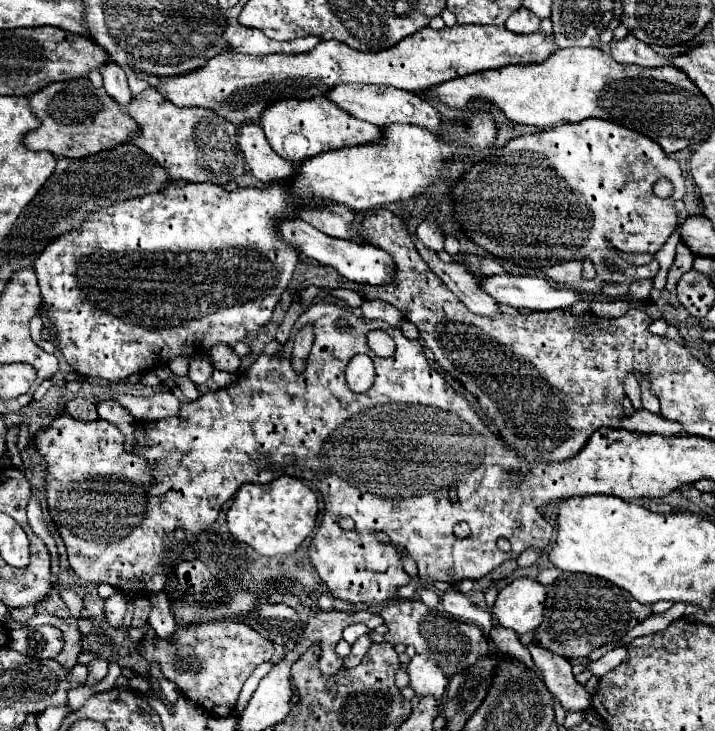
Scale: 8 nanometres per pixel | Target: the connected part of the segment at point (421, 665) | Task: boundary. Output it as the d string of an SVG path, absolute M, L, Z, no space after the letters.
M416 654L408 662L406 672L410 676L410 684L408 686L418 696L434 696L434 698L440 698L446 692L448 678L442 676L442 670L438 668L438 664L434 664L434 660Z

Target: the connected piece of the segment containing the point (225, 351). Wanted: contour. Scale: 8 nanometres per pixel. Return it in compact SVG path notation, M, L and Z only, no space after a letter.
M216 344L213 346L209 352L209 357L216 370L234 372L236 366L240 366L238 354L230 346L226 346L226 344Z

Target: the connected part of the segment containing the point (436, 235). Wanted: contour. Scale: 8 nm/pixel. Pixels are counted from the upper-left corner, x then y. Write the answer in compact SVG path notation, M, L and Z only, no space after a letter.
M430 216L426 222L422 222L416 230L416 238L430 250L440 252L444 248L444 236L440 232L440 226L436 224L436 220Z

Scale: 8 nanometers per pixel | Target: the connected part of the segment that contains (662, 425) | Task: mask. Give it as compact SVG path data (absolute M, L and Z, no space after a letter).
M632 410L632 414L624 414L620 418L622 428L640 432L640 434L684 434L680 424L664 420L648 410Z

